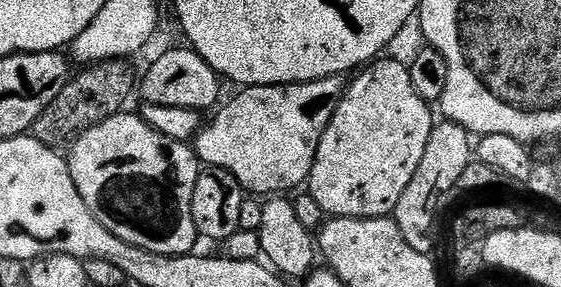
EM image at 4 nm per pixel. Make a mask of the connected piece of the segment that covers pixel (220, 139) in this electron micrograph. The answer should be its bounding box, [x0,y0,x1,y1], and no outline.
[195,76,346,198]

